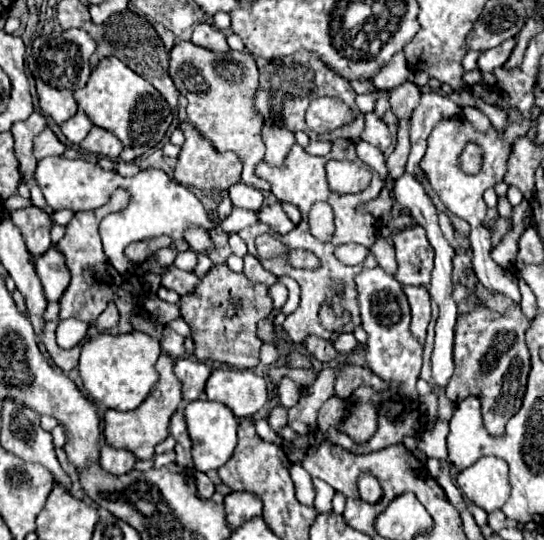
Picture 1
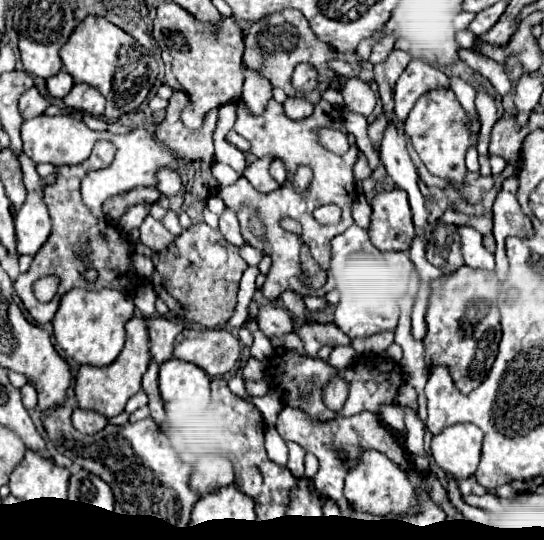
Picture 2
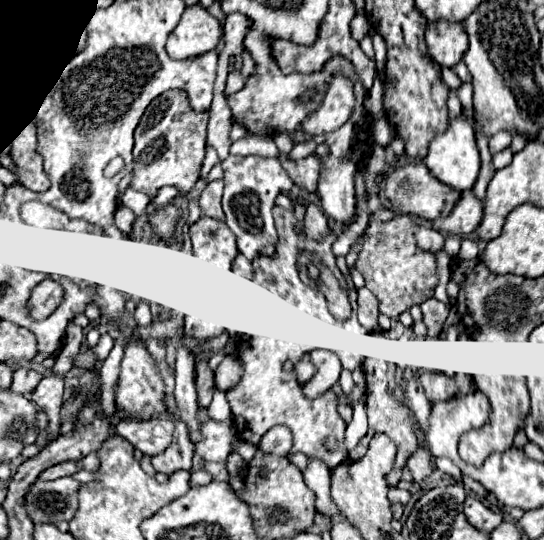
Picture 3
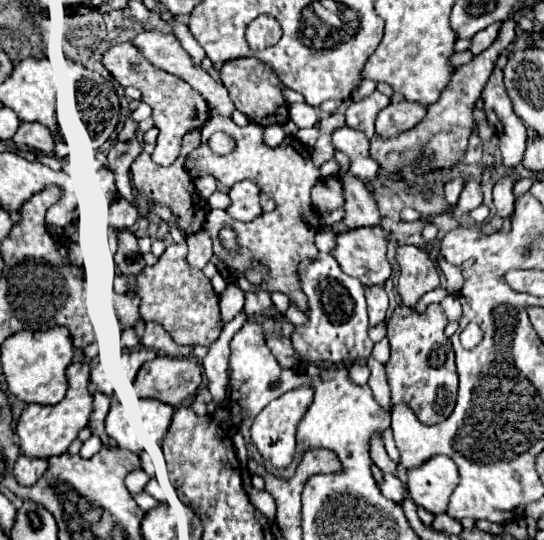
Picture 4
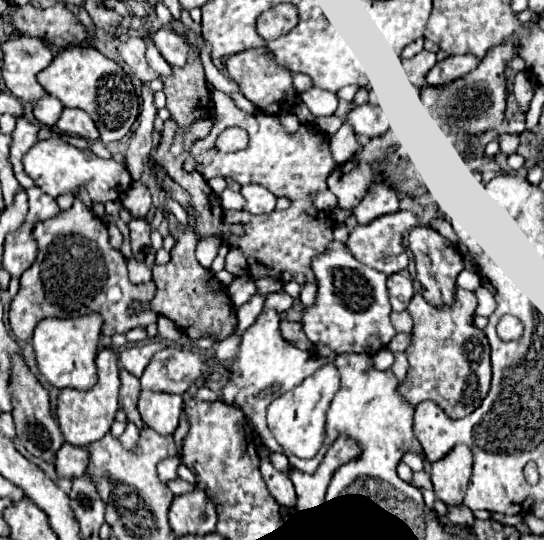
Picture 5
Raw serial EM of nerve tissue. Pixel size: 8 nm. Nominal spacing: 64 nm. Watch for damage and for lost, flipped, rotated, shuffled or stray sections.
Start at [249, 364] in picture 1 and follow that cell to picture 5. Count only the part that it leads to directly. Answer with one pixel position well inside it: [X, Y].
[187, 293]

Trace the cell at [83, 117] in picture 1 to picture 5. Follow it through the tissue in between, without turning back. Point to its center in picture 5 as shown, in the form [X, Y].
[46, 112]

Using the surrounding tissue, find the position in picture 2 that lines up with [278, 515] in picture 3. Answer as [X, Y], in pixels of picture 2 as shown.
[280, 36]

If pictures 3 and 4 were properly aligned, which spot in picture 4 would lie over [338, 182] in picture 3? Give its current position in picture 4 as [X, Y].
[250, 360]

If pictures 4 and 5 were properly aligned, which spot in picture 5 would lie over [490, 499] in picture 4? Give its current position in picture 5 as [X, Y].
[502, 492]

